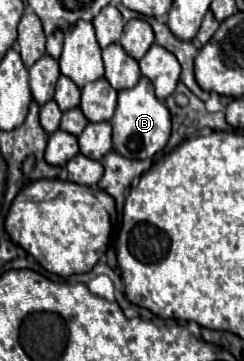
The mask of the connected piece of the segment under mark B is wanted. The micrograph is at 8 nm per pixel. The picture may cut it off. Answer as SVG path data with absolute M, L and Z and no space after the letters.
M141 77L139 83L131 89L119 91L117 109L111 117L113 125L113 147L127 159L151 159L161 151L171 135L171 113L163 101L155 97L153 83L147 77Z

